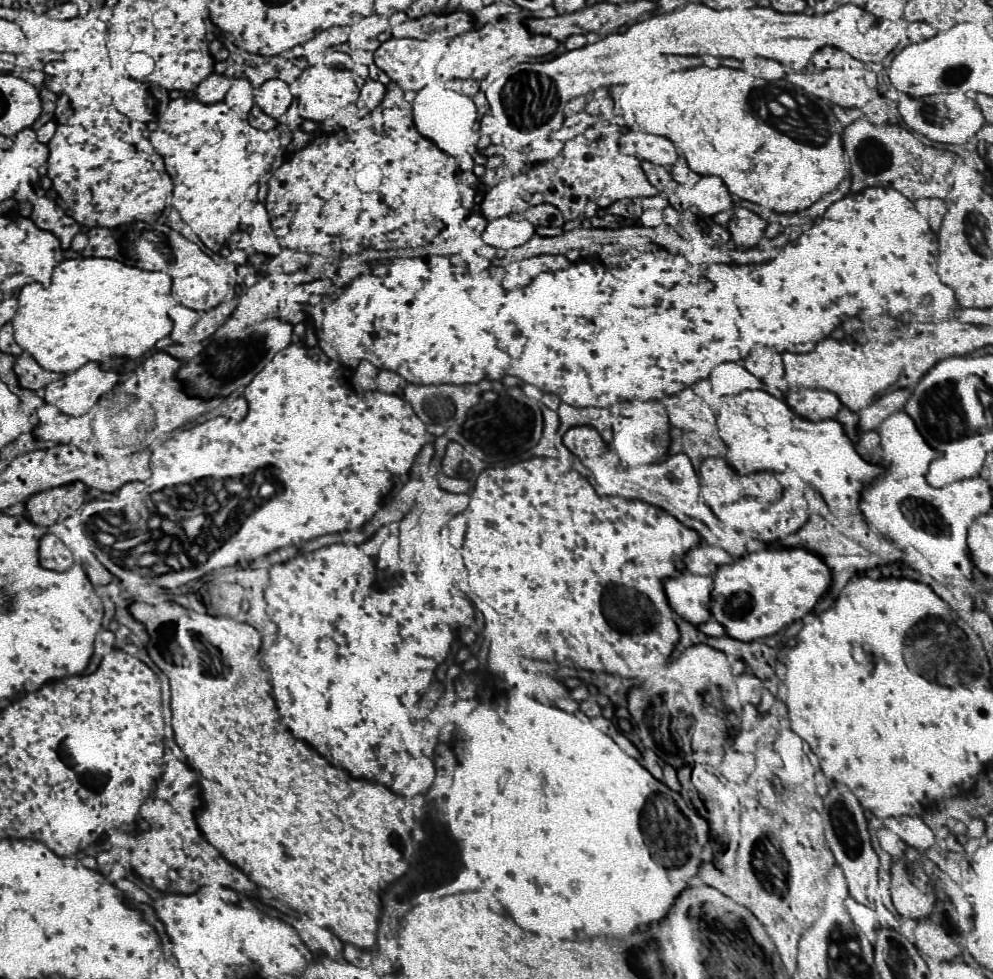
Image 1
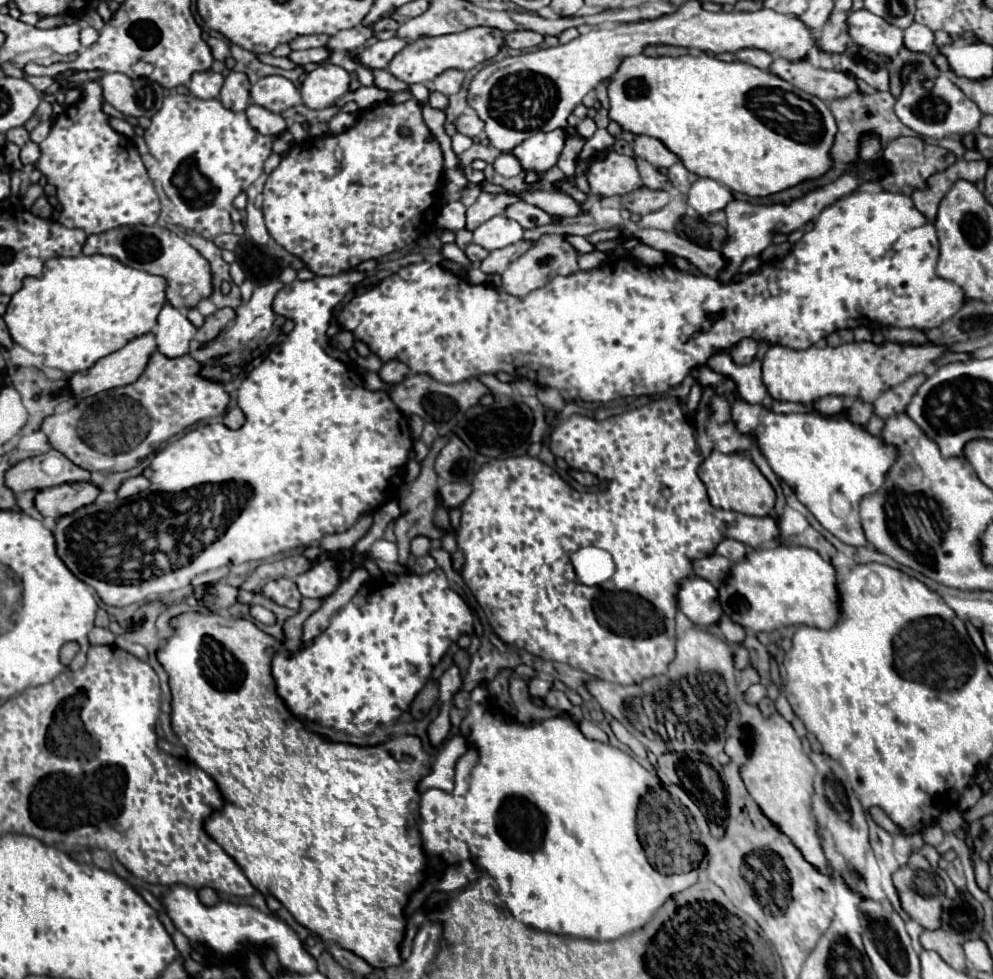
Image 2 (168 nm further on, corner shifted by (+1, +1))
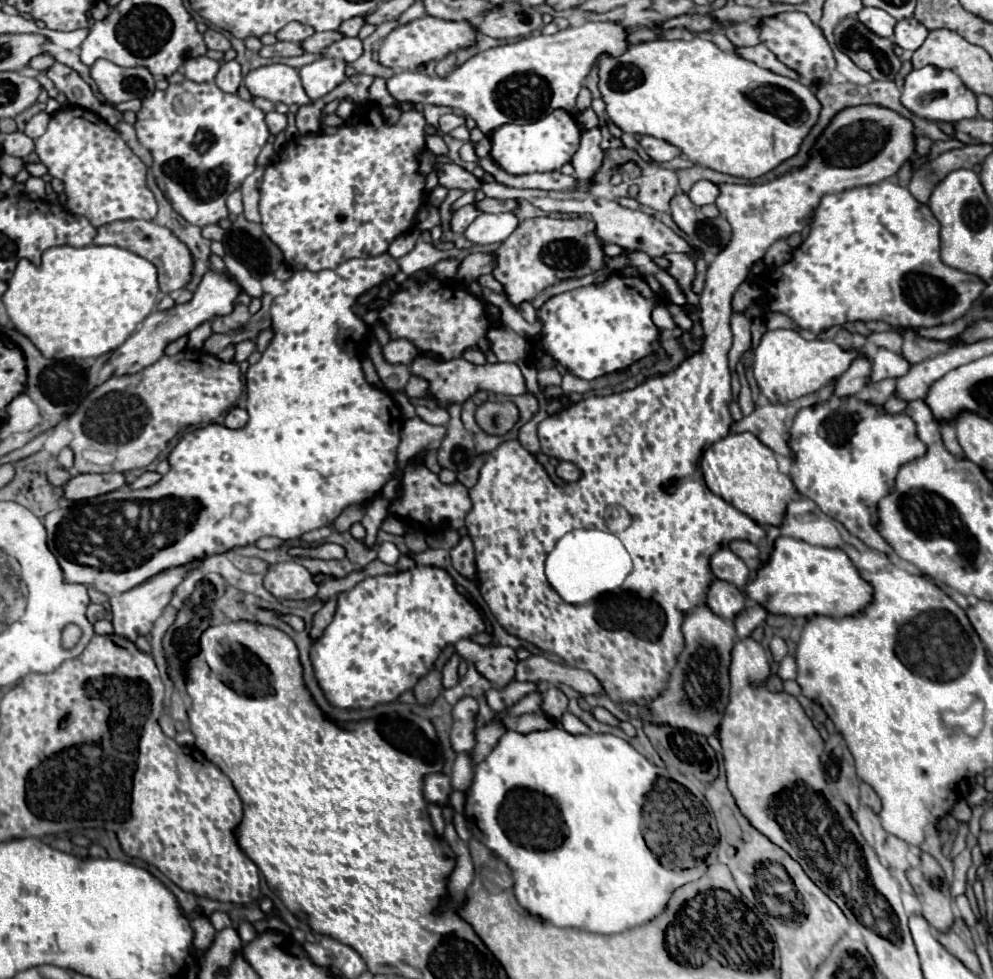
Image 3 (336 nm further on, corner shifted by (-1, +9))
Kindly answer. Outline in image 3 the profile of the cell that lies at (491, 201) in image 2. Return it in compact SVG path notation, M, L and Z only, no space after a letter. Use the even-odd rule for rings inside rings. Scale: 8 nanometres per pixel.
M474 202L458 208L458 210L454 212L454 216L452 216L452 230L454 230L454 232L464 232L464 230L472 224L472 220L474 220L476 216L480 216L480 214L482 214L482 212L476 208Z

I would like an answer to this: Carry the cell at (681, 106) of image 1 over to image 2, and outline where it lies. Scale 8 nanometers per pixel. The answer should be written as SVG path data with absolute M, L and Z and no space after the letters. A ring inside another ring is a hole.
M702 52L700 56L690 56L690 54L684 54L684 56L658 56L658 58L652 58L652 56L644 56L644 54L638 54L638 56L630 56L630 58L624 58L620 68L616 70L616 74L612 74L610 78L610 84L608 84L608 98L610 98L610 110L608 110L608 118L614 120L624 132L632 132L634 136L652 136L656 140L660 140L670 152L674 152L682 164L694 172L696 176L704 176L704 178L712 178L724 186L728 186L730 190L734 192L742 192L746 196L752 196L752 198L760 198L760 196L768 196L768 194L774 194L774 192L780 192L784 188L790 188L794 184L798 184L800 180L806 180L806 178L820 178L822 174L828 172L832 160L828 156L828 150L832 148L832 140L834 140L834 134L836 134L836 122L834 122L834 116L830 114L830 108L826 106L826 102L822 100L802 100L802 98L796 98L792 96L792 100L788 100L788 94L782 98L778 98L782 92L776 90L778 84L770 84L770 72L764 72L760 68L752 68L750 64L744 64L744 62L722 62L706 52Z

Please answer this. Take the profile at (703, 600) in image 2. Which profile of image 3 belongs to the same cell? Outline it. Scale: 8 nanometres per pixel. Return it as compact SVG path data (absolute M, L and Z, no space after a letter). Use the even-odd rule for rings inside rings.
M716 578L708 586L706 606L724 620L734 620L734 616L746 606L746 594L734 584Z

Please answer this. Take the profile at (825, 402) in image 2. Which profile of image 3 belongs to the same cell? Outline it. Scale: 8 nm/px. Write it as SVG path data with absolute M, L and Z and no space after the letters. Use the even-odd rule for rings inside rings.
M862 356L862 358L854 360L852 364L856 364L856 366L850 366L850 368L836 380L834 394L840 396L840 398L858 394L858 392L866 386L866 382L868 382L868 378L870 378L870 370L872 370L870 358ZM858 364L862 364L862 366L858 366Z

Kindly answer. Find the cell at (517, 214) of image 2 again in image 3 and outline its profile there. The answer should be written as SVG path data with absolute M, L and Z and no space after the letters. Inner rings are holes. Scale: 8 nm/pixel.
M480 198L476 202L476 206L482 212L492 212L492 214L500 214L500 212L516 212L518 210L518 202L516 200L494 200L494 198Z

